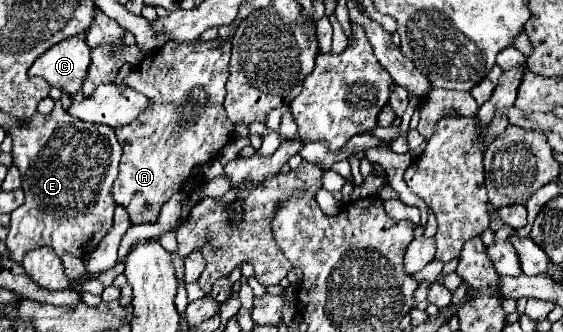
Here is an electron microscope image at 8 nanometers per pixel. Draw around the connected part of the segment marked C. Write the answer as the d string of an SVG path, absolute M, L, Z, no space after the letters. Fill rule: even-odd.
M76 34L52 46L34 62L34 66L30 66L28 74L40 76L50 86L74 96L82 88L90 64L90 48L84 38L86 34Z

